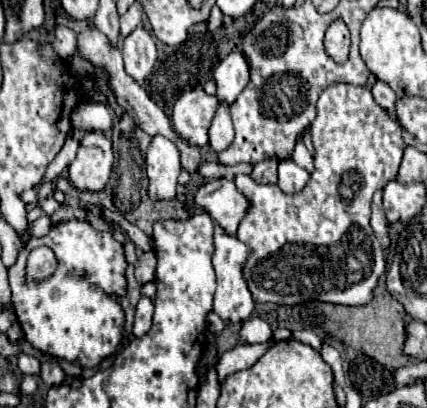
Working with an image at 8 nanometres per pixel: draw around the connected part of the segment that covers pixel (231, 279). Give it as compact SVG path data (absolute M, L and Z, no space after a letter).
M216 226L214 230L214 256L212 256L212 266L216 270L216 296L214 296L214 312L224 320L224 324L238 324L244 322L252 310L254 310L254 298L248 290L246 278L242 274L244 262L248 260L248 246L244 246L244 242L240 242L236 236L224 234L224 230L220 226Z

